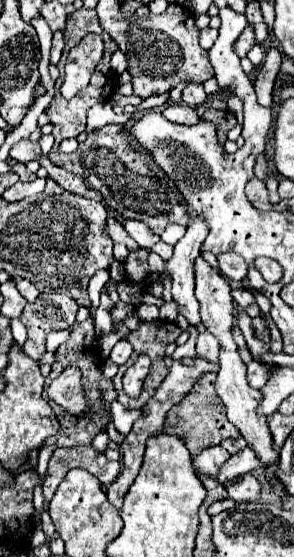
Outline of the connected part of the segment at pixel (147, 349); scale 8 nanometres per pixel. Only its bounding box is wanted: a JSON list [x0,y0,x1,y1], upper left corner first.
[113,321,181,409]

